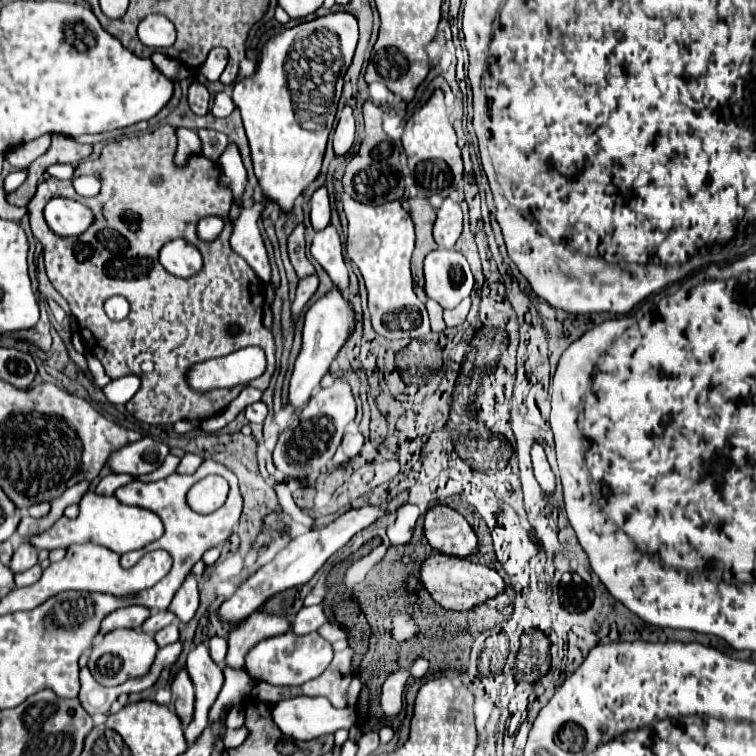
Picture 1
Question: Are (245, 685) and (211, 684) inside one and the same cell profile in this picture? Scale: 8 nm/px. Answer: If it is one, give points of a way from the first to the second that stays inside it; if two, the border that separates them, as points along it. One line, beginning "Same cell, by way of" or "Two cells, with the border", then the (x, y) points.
Two cells, with the border (211, 720), (209, 718), (210, 709), (214, 706), (224, 684), (224, 674), (221, 666)

